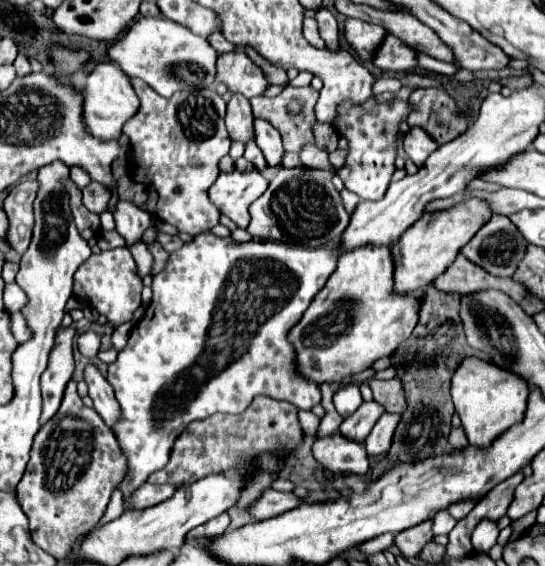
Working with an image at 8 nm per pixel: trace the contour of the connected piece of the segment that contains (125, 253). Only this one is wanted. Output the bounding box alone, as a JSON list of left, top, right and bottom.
[73,247,143,327]

